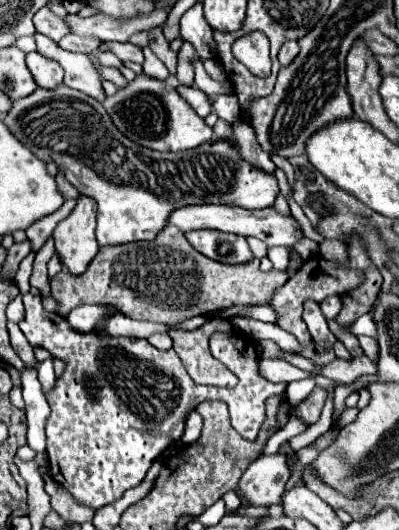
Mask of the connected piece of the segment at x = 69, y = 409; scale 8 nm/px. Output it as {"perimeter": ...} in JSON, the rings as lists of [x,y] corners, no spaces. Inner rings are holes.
{"perimeter":[[[26,293],[24,297],[26,317],[20,323],[22,333],[26,335],[30,345],[44,347],[52,353],[52,357],[62,359],[66,363],[64,373],[56,379],[54,389],[46,395],[50,403],[50,417],[46,421],[46,453],[50,459],[50,469],[56,473],[56,463],[60,467],[60,483],[66,487],[66,491],[80,503],[94,511],[118,501],[126,489],[136,487],[146,471],[150,469],[152,461],[170,445],[174,443],[182,431],[186,415],[202,401],[206,399],[228,399],[228,409],[232,419],[231,425],[242,437],[254,439],[258,435],[258,429],[264,421],[264,401],[270,395],[280,395],[286,391],[286,383],[272,383],[260,375],[258,363],[258,351],[256,345],[252,347],[252,341],[244,337],[242,333],[226,333],[216,331],[214,337],[218,337],[222,363],[230,367],[232,373],[238,377],[238,385],[234,389],[226,387],[210,387],[210,385],[196,385],[192,377],[188,377],[184,365],[180,363],[180,357],[174,349],[162,351],[150,345],[146,339],[132,339],[132,337],[110,337],[102,335],[98,331],[80,333],[74,331],[66,317],[48,313],[42,307],[42,299]]]}

